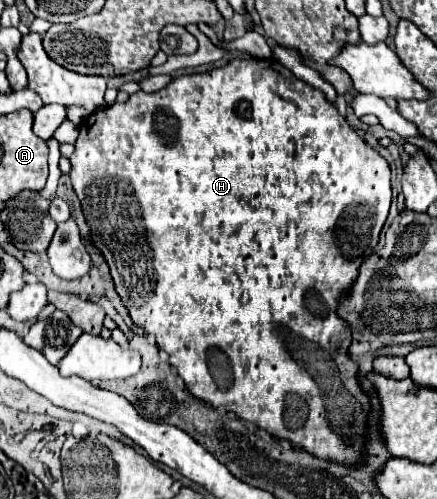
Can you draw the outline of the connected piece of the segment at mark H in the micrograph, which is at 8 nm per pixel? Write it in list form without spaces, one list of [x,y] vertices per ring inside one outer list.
[[[236,58],[222,68],[178,76],[158,92],[136,92],[124,104],[112,104],[90,114],[80,124],[76,152],[70,162],[74,192],[80,198],[92,242],[110,266],[116,292],[134,324],[156,336],[158,348],[170,356],[170,364],[176,366],[190,392],[212,406],[226,406],[238,418],[268,430],[280,440],[288,440],[292,446],[306,448],[318,458],[340,464],[358,462],[364,440],[364,424],[360,428],[358,422],[366,418],[368,396],[356,382],[358,368],[348,358],[348,346],[352,342],[350,326],[338,318],[336,306],[338,298],[354,282],[366,252],[374,252],[386,222],[392,200],[388,160],[348,126],[346,118],[318,88],[298,80],[280,62]]]

